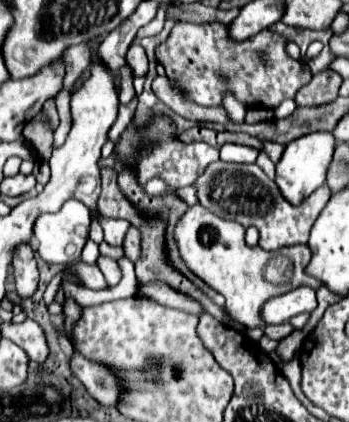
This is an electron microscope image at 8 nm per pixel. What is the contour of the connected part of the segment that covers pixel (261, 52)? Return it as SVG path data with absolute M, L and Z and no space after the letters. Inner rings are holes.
M177 24L169 34L169 38L157 46L155 56L157 56L157 62L165 68L167 78L177 82L181 94L187 100L193 100L195 104L201 104L201 106L221 106L223 96L231 92L249 110L251 108L273 110L283 100L295 98L297 90L311 80L311 70L305 68L301 60L293 60L291 56L287 56L285 38L281 38L279 34L275 38L271 30L263 30L253 38L235 44L227 40L227 30L221 24Z

